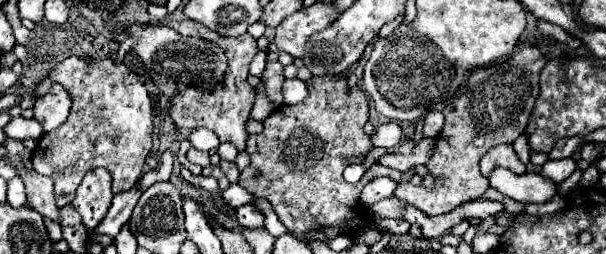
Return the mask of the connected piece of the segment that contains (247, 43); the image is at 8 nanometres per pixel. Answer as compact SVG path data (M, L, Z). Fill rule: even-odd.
M201 30L201 36L205 40L217 42L221 48L225 48L225 54L229 58L229 70L225 76L225 82L219 84L215 90L201 90L201 88L191 88L191 86L181 86L179 94L171 100L171 118L177 128L183 130L193 130L193 128L207 128L219 136L221 142L231 142L239 152L245 150L245 140L247 140L247 130L245 122L249 118L253 100L255 100L255 90L247 84L249 76L249 66L255 54L259 52L257 42L249 36L235 36L235 38L221 38L213 30Z

